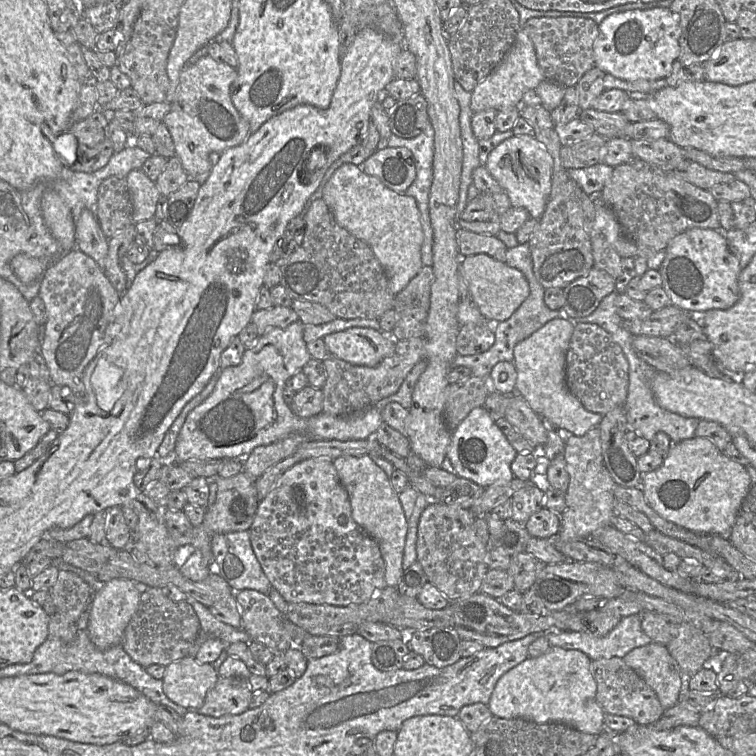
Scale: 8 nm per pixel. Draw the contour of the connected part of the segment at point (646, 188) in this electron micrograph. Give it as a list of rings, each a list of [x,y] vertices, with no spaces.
[[[629,163],[613,167],[612,177],[600,192],[600,199],[612,210],[625,235],[636,244],[638,258],[649,259],[665,250],[673,238],[689,229],[720,229],[718,201],[708,190],[671,175],[638,170]]]

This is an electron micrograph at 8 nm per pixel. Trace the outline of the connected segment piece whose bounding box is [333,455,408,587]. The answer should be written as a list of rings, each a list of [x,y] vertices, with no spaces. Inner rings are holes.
[[[368,455],[341,456],[334,459],[333,464],[340,482],[348,493],[354,521],[379,546],[385,562],[386,584],[396,587],[404,571],[402,562],[408,520],[405,517],[399,496],[391,485],[390,478]]]

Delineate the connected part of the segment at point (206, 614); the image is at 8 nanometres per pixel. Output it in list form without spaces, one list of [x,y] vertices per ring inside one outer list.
[[[189,600],[200,622],[201,633],[206,636],[222,640],[226,645],[238,641],[250,642],[250,639],[243,629],[236,629],[230,625],[220,622],[209,611],[209,608],[195,600]]]

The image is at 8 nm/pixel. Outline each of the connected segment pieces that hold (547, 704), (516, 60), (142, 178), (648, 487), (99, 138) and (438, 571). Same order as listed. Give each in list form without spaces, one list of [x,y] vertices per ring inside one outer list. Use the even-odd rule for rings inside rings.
[[[552,646],[545,654],[528,657],[502,675],[487,705],[491,713],[500,718],[564,723],[598,736],[605,728],[605,712],[596,701],[597,684],[591,662],[580,650]]]
[[[525,27],[521,28],[515,42],[497,67],[471,92],[471,109],[477,113],[486,109],[504,110],[522,107],[521,99],[528,90],[536,89],[545,80],[537,61],[536,50]]]
[[[141,169],[130,171],[125,179],[133,205],[133,221],[137,223],[154,218],[161,195],[156,183]]]
[[[696,436],[673,443],[663,464],[643,475],[644,497],[662,518],[697,533],[718,534],[728,539],[750,488],[751,478],[745,466],[719,451],[710,440]]]
[[[97,109],[90,116],[82,121],[73,124],[66,135],[75,137],[78,144],[78,160],[71,165],[76,172],[93,173],[103,168],[115,152],[109,131],[110,115]]]
[[[430,503],[422,512],[416,542],[417,560],[428,582],[432,583],[450,602],[479,593],[483,579],[490,570],[488,548],[477,536],[476,517],[469,509]]]

